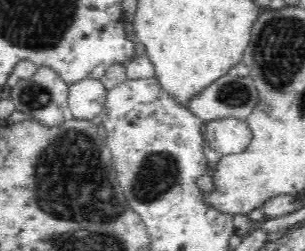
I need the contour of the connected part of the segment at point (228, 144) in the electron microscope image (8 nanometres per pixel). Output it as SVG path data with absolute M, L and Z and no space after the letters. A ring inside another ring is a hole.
M232 117L203 123L202 135L206 144L222 156L245 151L251 141L251 130L246 121Z

